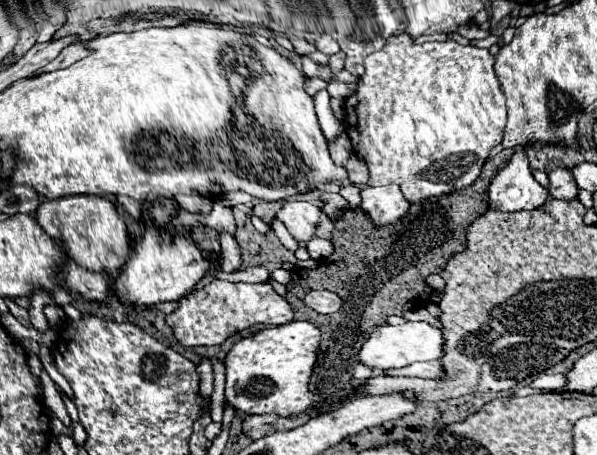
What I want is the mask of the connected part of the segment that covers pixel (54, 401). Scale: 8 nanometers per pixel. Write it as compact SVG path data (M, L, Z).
M45 370L41 372L41 382L43 382L43 390L45 390L45 398L43 398L45 406L49 408L49 412L53 416L57 416L63 424L67 424L71 428L71 418L69 418L69 414L65 410L65 404L63 404L63 400L59 398L59 394L55 390L55 382L51 382L51 378L49 378L49 374Z

